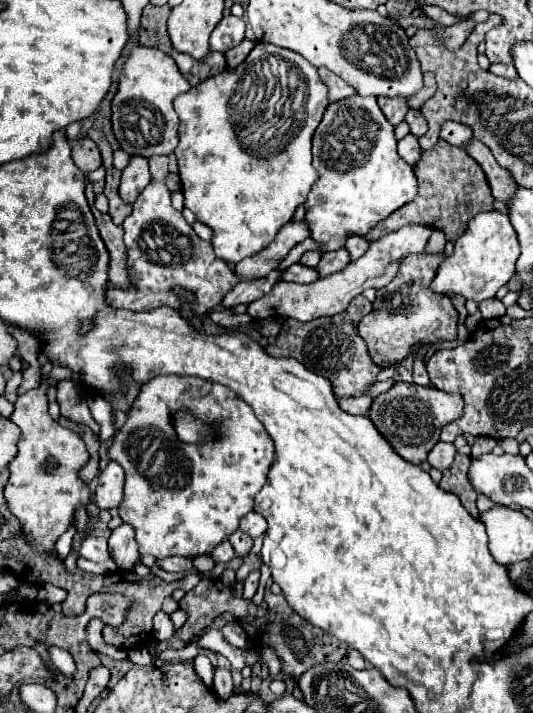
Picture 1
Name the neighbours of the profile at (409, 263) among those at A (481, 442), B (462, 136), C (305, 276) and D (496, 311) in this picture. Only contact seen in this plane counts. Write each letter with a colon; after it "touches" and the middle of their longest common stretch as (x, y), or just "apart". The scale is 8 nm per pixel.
A: apart
B: apart
C: apart
D: apart

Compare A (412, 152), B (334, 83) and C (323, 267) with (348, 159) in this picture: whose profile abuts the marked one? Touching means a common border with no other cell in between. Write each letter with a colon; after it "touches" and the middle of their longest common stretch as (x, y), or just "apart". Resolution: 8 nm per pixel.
A: touches (402, 157)
B: touches (342, 99)
C: touches (334, 250)

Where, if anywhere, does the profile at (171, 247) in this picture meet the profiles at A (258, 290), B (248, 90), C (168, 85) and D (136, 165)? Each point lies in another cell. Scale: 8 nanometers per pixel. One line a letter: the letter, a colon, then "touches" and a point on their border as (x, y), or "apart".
A: touches (228, 292)
B: touches (215, 253)
C: touches (157, 154)
D: touches (149, 181)

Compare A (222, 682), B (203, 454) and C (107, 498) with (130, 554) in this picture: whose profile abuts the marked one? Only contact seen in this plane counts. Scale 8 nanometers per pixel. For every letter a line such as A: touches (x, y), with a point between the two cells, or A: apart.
A: apart
B: touches (133, 536)
C: apart

